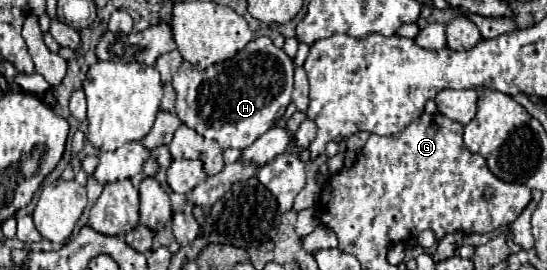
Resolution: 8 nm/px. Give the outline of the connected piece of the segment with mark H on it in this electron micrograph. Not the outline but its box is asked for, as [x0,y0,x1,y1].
[174,36,294,148]

